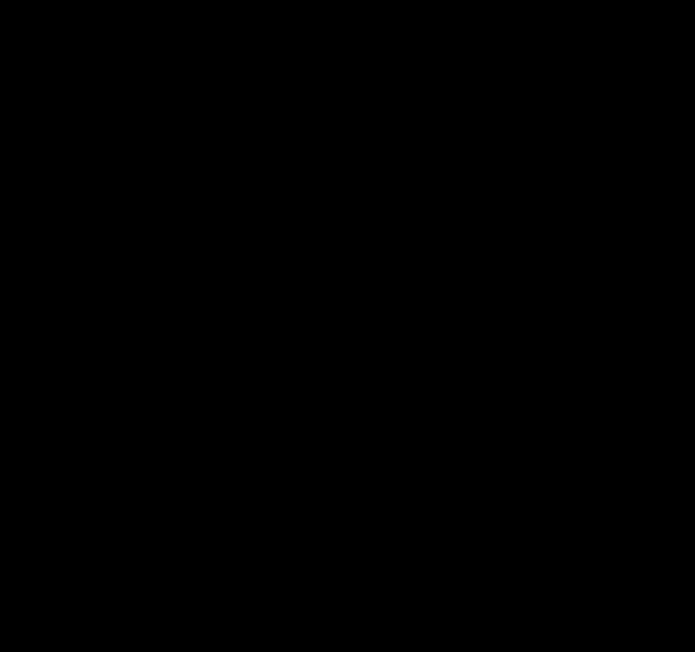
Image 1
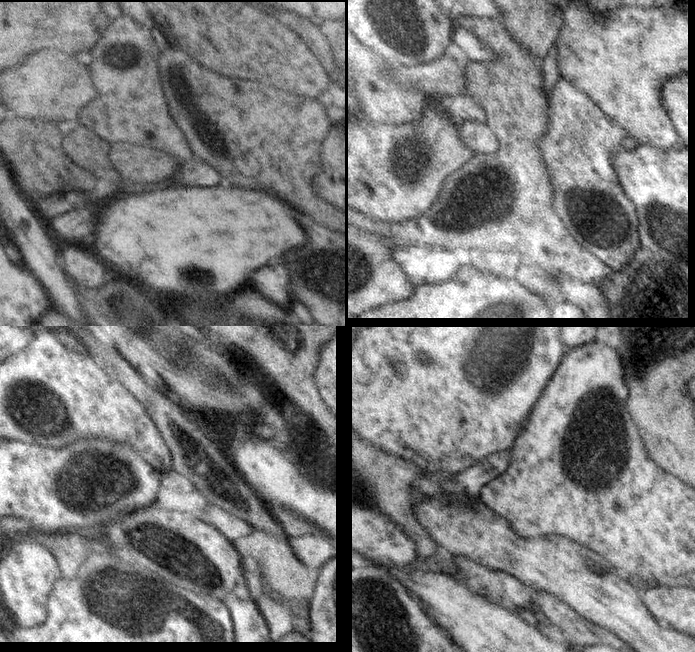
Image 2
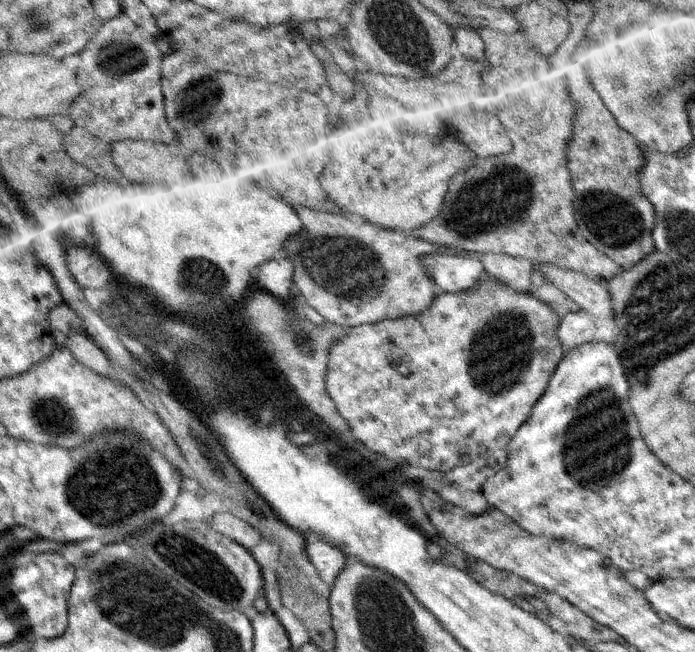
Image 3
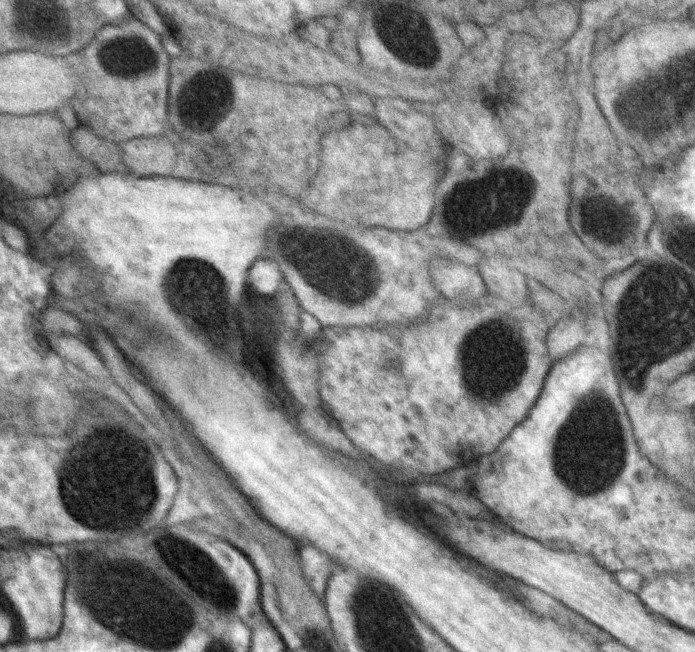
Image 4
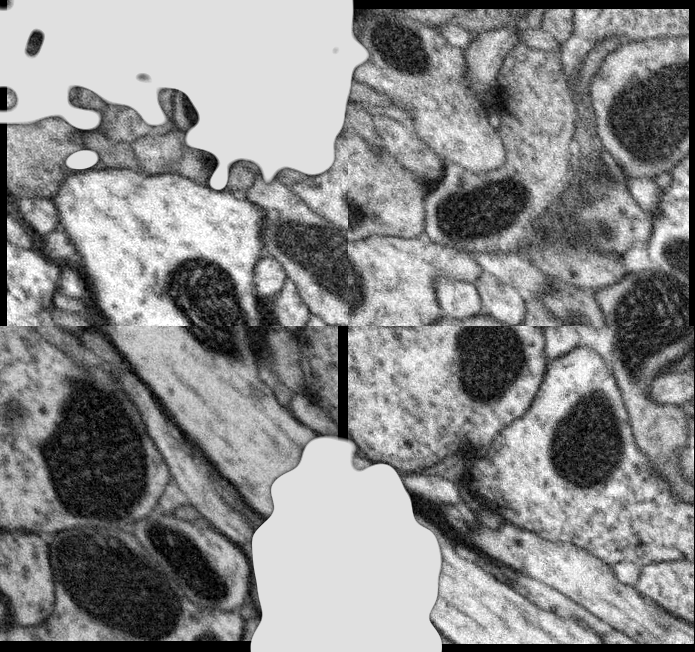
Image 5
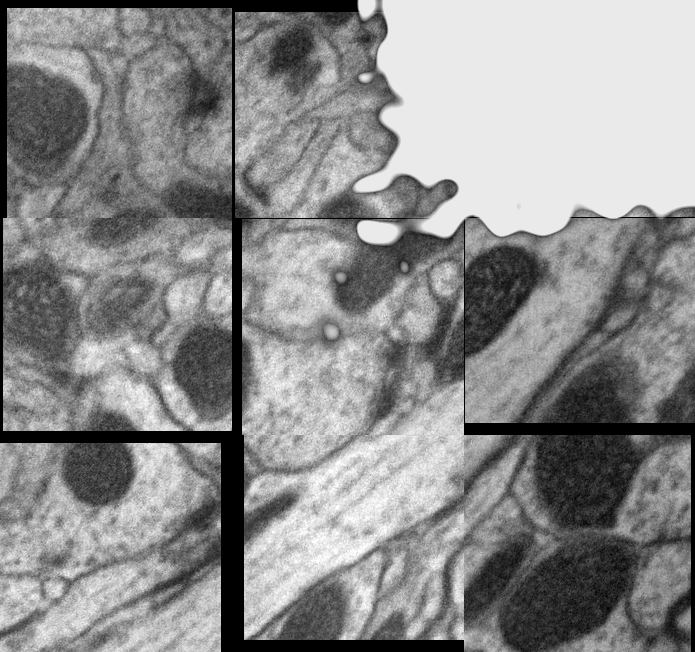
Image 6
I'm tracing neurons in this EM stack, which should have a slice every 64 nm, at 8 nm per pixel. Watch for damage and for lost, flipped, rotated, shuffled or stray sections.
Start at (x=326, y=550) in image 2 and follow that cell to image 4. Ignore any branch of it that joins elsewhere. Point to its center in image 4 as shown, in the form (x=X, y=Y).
(x=317, y=566)

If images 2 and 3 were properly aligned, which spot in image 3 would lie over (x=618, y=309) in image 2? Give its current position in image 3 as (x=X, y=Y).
(x=632, y=316)

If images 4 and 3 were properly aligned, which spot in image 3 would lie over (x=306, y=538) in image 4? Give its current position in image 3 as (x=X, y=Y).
(x=312, y=536)

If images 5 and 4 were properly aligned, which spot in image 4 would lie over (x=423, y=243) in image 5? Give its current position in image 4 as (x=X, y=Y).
(x=430, y=234)

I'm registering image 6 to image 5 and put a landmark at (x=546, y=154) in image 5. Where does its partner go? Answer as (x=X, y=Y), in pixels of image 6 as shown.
(x=148, y=153)

